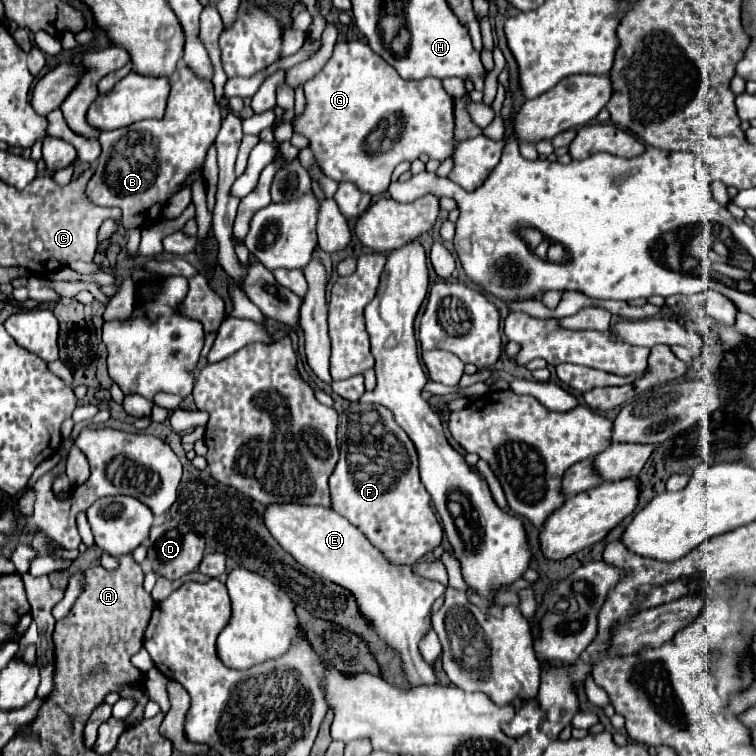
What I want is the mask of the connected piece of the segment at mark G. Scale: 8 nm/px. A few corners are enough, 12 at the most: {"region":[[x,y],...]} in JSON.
{"region":[[337,43],[295,131],[327,177],[385,193],[427,153],[479,187],[503,141],[455,141],[439,79]]}

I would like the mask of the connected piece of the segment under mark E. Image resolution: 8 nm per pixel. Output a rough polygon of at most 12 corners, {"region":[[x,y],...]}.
{"region":[[271,503],[263,523],[303,567],[355,593],[403,655],[419,653],[441,583],[387,565],[333,509]]}

